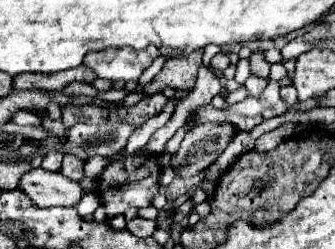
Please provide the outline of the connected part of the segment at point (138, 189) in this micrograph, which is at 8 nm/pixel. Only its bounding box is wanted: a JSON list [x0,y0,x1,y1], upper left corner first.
[97,149,161,221]

